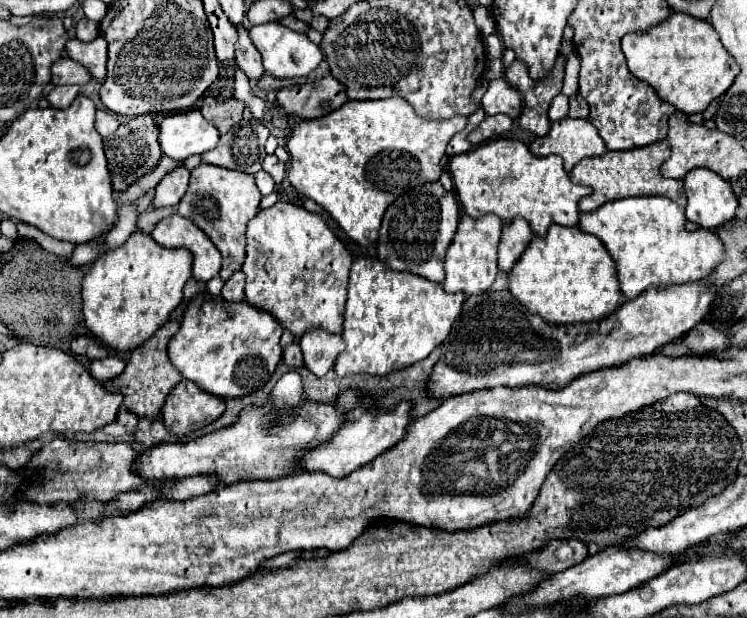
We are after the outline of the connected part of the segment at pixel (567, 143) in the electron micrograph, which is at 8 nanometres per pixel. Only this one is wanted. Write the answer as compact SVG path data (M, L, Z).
M560 119L554 121L546 137L538 137L530 151L534 155L546 157L546 155L560 155L564 159L564 169L570 173L570 169L586 159L586 157L600 157L608 149L604 141L600 139L598 131L588 123L586 119Z

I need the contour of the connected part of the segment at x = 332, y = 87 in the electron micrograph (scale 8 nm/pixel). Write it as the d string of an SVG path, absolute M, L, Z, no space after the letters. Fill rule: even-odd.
M326 75L312 83L280 89L276 103L284 107L288 115L316 119L342 107L346 101L348 97L344 85L332 75Z

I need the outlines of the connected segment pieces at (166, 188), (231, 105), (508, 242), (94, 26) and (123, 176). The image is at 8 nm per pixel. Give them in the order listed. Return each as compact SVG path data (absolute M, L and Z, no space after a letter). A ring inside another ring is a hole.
M178 167L172 173L164 175L162 181L156 187L156 195L152 199L152 207L162 209L162 207L178 205L178 201L182 199L182 195L188 189L188 179L190 179L190 171L184 169L184 167Z
M208 95L204 99L204 105L200 107L200 113L204 115L204 119L214 123L214 127L220 133L226 133L234 123L238 123L242 119L242 111L244 111L242 101L234 97L226 101L216 101L216 95Z
M516 217L512 221L506 221L502 225L502 239L500 239L500 247L498 247L498 267L508 273L514 263L520 259L520 255L524 253L524 249L528 247L530 239L532 239L532 229L528 225L526 219Z
M80 19L76 25L76 37L80 41L94 41L98 37L98 23L88 21L88 19Z
M140 115L122 123L118 131L112 135L112 139L110 135L104 137L104 151L106 151L108 171L112 175L114 191L118 193L126 191L126 185L136 183L140 177L152 173L158 167L162 159L162 151L160 151L160 145L156 143L156 135L158 135L156 119L152 115Z

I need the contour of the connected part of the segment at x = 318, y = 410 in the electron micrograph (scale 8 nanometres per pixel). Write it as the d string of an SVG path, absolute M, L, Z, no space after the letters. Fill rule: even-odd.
M296 371L286 373L274 387L272 393L272 403L264 409L246 409L240 415L240 421L236 425L218 429L214 433L202 435L188 439L186 443L160 443L150 449L144 449L136 461L132 463L132 473L140 475L142 479L154 479L154 481L166 481L174 477L184 477L184 475L198 475L198 473L208 473L208 471L224 471L224 483L238 483L238 481L250 481L250 479L278 479L284 475L290 475L298 471L296 467L296 455L300 451L306 451L312 447L312 443L320 443L320 439L328 439L328 435L336 433L340 429L340 417L336 415L336 409L326 403L314 403L304 399L302 395L302 379Z

